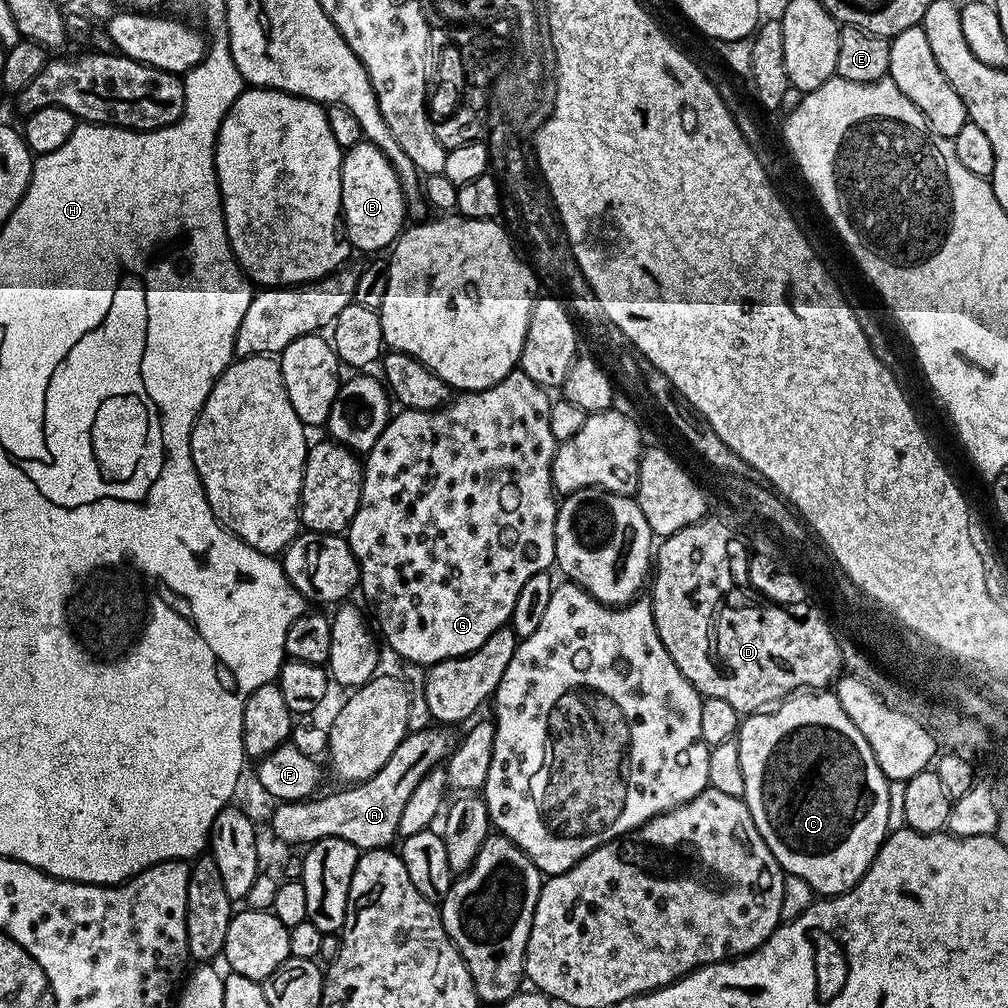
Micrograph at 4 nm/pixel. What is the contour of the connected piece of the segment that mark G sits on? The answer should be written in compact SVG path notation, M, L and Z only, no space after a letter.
M514 370L510 374L506 374L506 378L502 378L502 382L498 382L494 386L490 386L486 390L478 390L477 392L460 392L453 395L448 403L440 408L430 410L410 410L409 408L397 411L389 419L386 430L382 430L382 434L378 438L378 442L374 442L374 446L366 454L364 465L364 485L362 486L362 498L358 510L354 514L354 518L350 522L346 539L350 550L356 559L356 565L360 567L359 591L364 591L364 596L368 599L368 604L372 607L372 612L376 615L376 620L380 623L379 635L384 635L388 639L388 644L401 656L404 660L409 660L412 664L424 664L423 666L431 666L442 662L443 660L456 660L460 656L469 656L474 650L478 650L486 642L486 638L490 638L490 634L494 634L502 627L505 627L512 619L512 611L514 610L514 602L518 602L518 594L522 594L522 586L526 586L526 582L530 582L530 578L534 578L534 574L539 572L548 572L556 563L556 510L558 507L558 493L552 487L552 463L554 462L554 454L558 447L558 441L554 438L554 433L550 431L550 406L553 397L542 386L538 386L538 382L534 382L531 378L526 378L526 374L519 370Z

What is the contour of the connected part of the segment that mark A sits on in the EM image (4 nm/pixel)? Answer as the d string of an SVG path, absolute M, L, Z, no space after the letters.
M428 728L421 732L409 731L404 743L390 754L386 766L369 780L341 787L344 788L341 792L332 792L329 796L277 803L272 812L273 834L284 844L311 846L322 838L342 838L361 850L388 848L391 840L397 839L398 818L402 818L410 794L414 794L418 782L422 782L426 774L447 761L454 747L454 740L444 733L447 731L436 731L440 732L431 732Z

